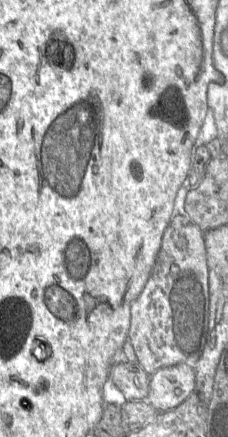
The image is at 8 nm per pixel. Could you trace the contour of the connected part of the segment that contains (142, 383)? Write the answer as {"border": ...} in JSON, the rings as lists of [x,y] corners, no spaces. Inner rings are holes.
{"border":[[[117,361],[111,367],[109,380],[123,393],[127,401],[146,401],[151,376],[137,363]]]}

